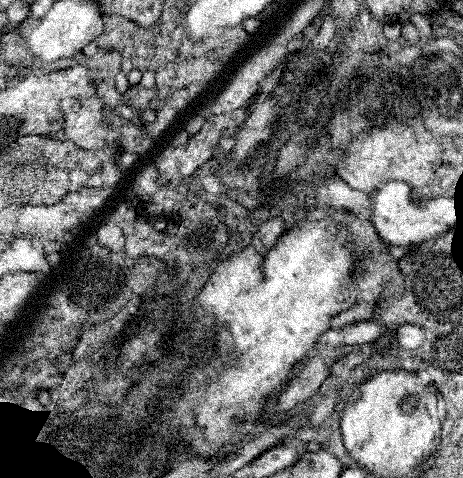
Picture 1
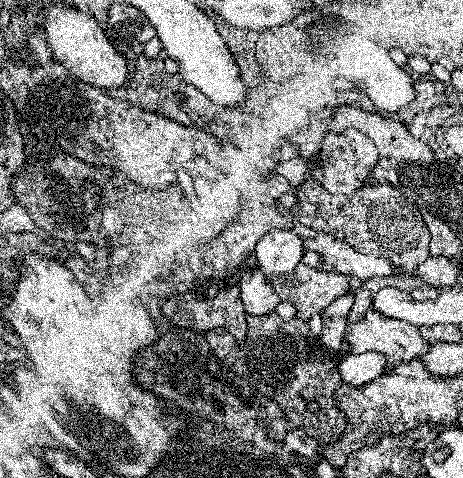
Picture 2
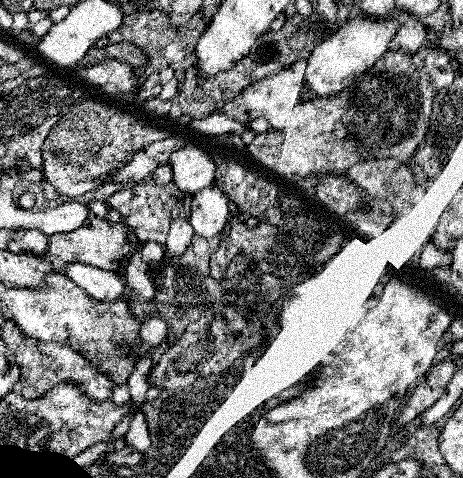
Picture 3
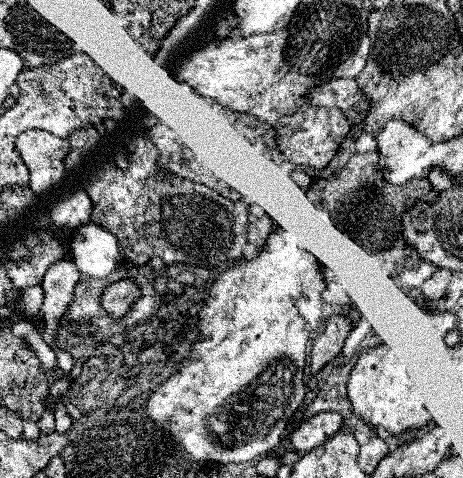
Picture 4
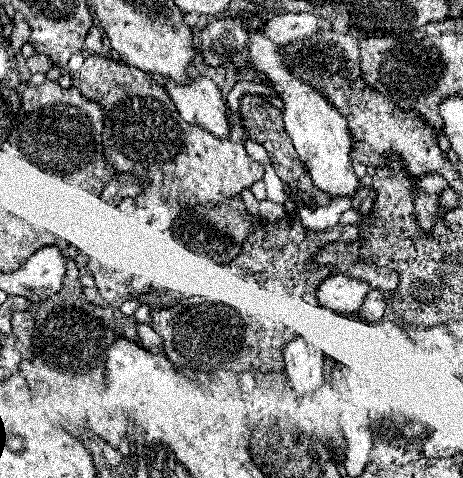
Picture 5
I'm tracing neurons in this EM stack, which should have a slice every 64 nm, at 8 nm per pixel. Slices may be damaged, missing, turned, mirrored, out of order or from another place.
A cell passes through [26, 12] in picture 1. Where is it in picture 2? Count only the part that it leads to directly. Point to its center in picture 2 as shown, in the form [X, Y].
[420, 65]

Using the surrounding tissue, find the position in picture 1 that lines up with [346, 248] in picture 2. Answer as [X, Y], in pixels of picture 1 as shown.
[66, 201]

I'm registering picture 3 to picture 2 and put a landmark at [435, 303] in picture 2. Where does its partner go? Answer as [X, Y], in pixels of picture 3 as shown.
[29, 214]

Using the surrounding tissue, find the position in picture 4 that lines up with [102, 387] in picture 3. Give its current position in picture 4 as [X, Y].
[14, 435]

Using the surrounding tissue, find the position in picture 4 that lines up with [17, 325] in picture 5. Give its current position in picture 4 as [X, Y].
[418, 204]

